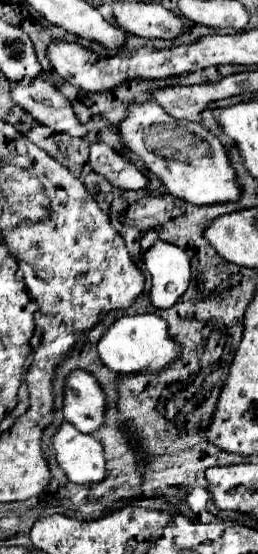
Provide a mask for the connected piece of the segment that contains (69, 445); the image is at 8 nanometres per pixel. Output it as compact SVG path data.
M66 422L54 436L54 450L70 482L98 484L106 478L104 446L96 436L82 434Z

